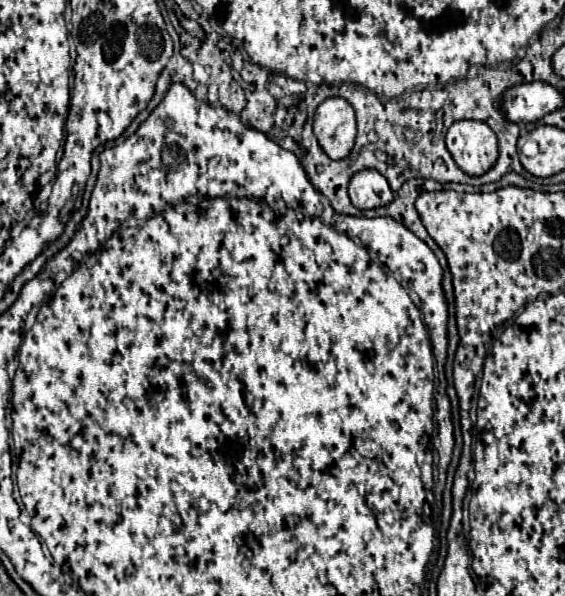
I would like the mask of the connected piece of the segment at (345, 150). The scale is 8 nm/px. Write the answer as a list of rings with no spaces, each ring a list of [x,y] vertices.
[[[329,97],[315,109],[313,133],[331,159],[345,159],[355,143],[355,113],[343,97]]]

